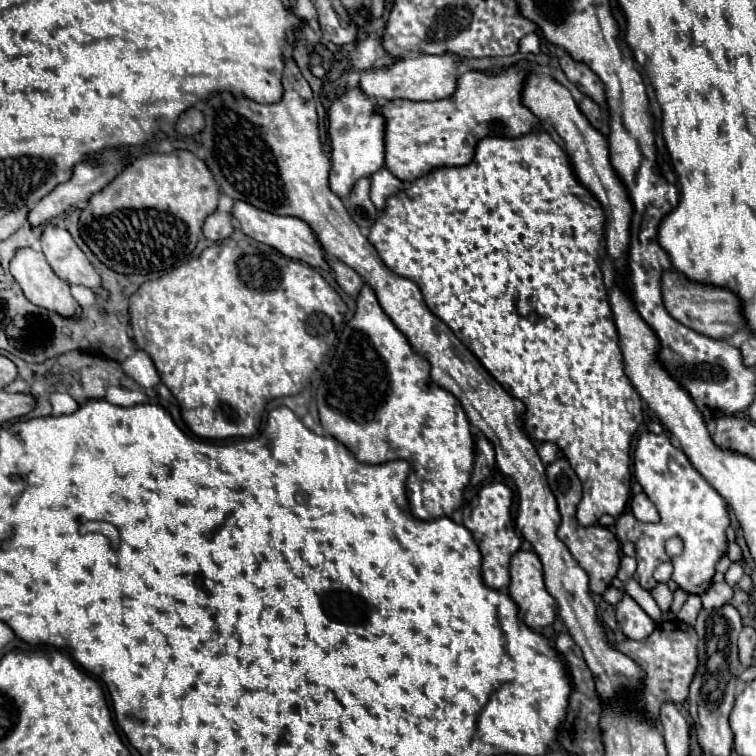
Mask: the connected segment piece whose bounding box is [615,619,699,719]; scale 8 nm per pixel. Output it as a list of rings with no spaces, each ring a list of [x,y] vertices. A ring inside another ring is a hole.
[[[679,619],[663,621],[655,627],[655,631],[647,639],[643,639],[643,641],[625,639],[621,643],[615,643],[615,647],[645,669],[645,687],[633,699],[627,699],[629,707],[641,709],[651,719],[657,719],[659,709],[665,701],[683,703],[687,699],[691,679],[695,677],[695,671],[697,671],[697,665],[699,665],[697,635],[695,635],[695,629],[691,625],[687,625]]]

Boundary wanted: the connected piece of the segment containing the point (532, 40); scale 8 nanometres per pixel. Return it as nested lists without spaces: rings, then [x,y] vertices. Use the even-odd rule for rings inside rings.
[[[535,33],[525,35],[525,37],[519,41],[519,51],[521,51],[521,53],[533,53],[533,55],[537,55],[537,53],[539,53],[539,37],[537,37]]]

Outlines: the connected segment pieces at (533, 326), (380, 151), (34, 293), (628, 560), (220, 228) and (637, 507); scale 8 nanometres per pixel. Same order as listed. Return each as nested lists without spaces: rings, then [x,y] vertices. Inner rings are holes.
[[[537,131],[537,133],[527,133],[527,135],[521,135],[515,139],[485,137],[479,141],[475,159],[469,165],[437,167],[437,169],[429,171],[427,175],[415,179],[405,191],[387,199],[387,209],[377,217],[377,221],[369,233],[369,241],[377,249],[383,263],[393,273],[417,283],[427,307],[453,329],[453,333],[463,341],[463,345],[505,387],[505,391],[509,391],[515,399],[525,403],[527,411],[525,411],[523,419],[525,419],[525,431],[529,433],[529,437],[533,437],[537,441],[555,443],[563,451],[564,457],[569,459],[571,467],[582,482],[582,498],[577,507],[577,521],[583,527],[595,525],[599,521],[599,517],[605,513],[619,517],[625,511],[625,507],[629,503],[629,491],[631,491],[631,483],[629,483],[631,481],[631,471],[629,471],[631,437],[639,427],[636,412],[641,413],[642,411],[641,397],[637,395],[637,391],[633,389],[631,381],[627,379],[627,375],[623,371],[623,357],[619,351],[617,329],[613,323],[609,295],[607,295],[603,282],[598,253],[603,231],[605,231],[605,215],[603,215],[599,201],[577,181],[567,153],[551,139],[551,135],[547,131]]]
[[[359,87],[349,89],[343,97],[339,97],[329,109],[329,137],[331,137],[331,163],[333,169],[329,173],[329,189],[345,199],[351,193],[351,187],[361,177],[371,177],[385,163],[385,145],[383,131],[385,119],[373,111],[373,103]]]
[[[31,247],[17,249],[15,255],[13,255],[13,259],[11,259],[11,263],[9,263],[9,271],[11,271],[11,275],[15,277],[15,281],[21,285],[25,297],[27,297],[31,303],[35,303],[35,305],[39,305],[39,307],[43,307],[43,309],[47,309],[47,311],[55,311],[55,313],[59,313],[59,315],[63,315],[63,317],[81,315],[81,307],[79,307],[79,303],[73,299],[73,295],[71,295],[71,291],[69,291],[69,285],[53,273],[53,269],[47,265],[43,253],[33,251]]]
[[[623,555],[623,557],[621,557],[621,565],[619,565],[619,573],[617,573],[617,577],[619,577],[621,581],[631,579],[631,577],[635,575],[635,567],[637,567],[635,559],[633,559],[633,557]]]
[[[213,213],[205,219],[203,225],[203,235],[209,241],[225,241],[231,233],[233,233],[233,225],[231,225],[231,215],[229,213]]]
[[[645,493],[633,495],[631,497],[631,513],[645,523],[659,523],[659,513],[657,507],[649,501],[649,497]]]

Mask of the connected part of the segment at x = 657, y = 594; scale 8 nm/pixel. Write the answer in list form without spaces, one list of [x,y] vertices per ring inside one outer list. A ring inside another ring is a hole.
[[[657,583],[657,585],[651,589],[651,595],[655,597],[655,601],[657,601],[657,605],[661,607],[661,611],[669,611],[671,601],[673,601],[673,593],[671,593],[671,589],[669,589],[665,583]]]

